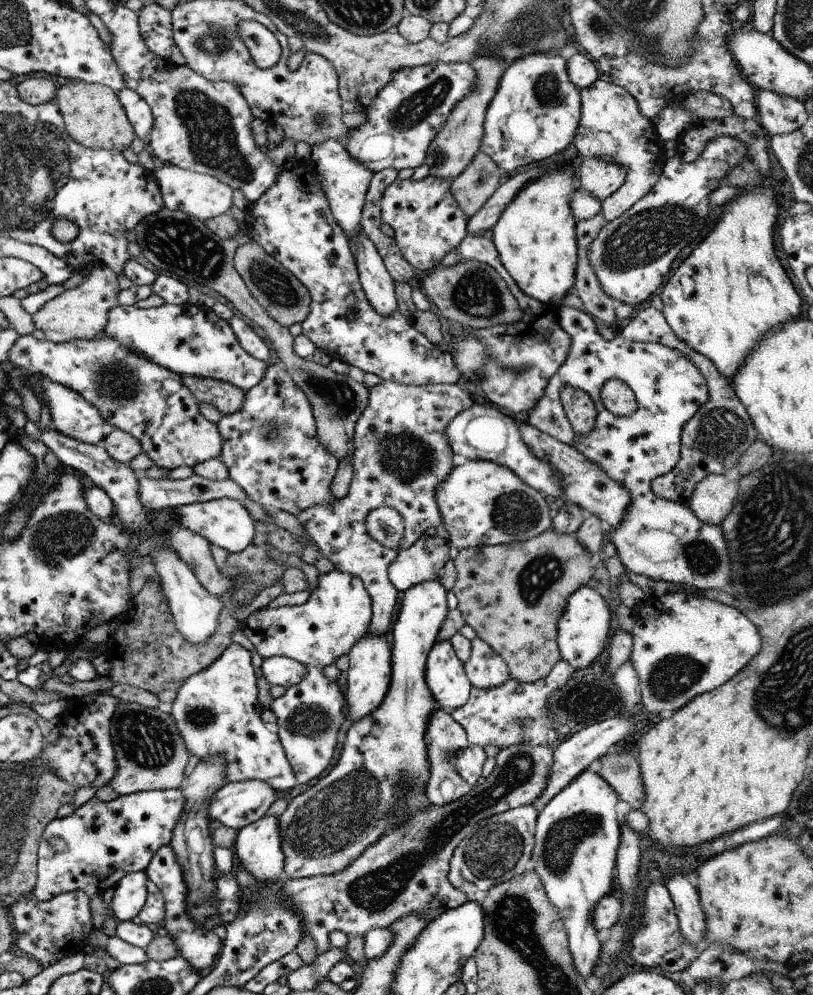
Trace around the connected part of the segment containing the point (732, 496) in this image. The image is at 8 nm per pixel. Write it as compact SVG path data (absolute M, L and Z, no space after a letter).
M710 474L696 484L688 506L701 522L720 526L730 515L738 492L738 481Z

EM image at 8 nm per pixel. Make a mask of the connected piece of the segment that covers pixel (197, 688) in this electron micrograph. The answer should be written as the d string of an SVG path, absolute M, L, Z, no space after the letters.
M232 642L218 661L185 681L173 701L170 715L190 756L198 756L200 761L223 757L226 783L261 781L275 792L286 792L294 788L298 782L284 753L284 748L281 746L278 734L270 732L262 720L263 709L257 698L258 684L256 670L251 662L251 652L248 648Z

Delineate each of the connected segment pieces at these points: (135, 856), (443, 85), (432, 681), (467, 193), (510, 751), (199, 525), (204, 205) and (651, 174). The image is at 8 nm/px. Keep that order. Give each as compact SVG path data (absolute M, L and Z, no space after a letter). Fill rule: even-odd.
M167 789L141 791L130 795L120 795L112 801L98 801L95 797L71 816L56 818L45 827L42 834L39 850L37 851L37 882L33 894L38 901L48 901L54 896L71 891L83 891L88 897L102 895L108 889L116 889L120 880L126 874L137 871L146 871L154 854L163 846L170 845L173 833L185 814L187 799L182 790ZM59 838L66 845L62 852L52 848L52 840Z
M433 63L397 71L393 80L364 106L367 120L344 141L347 152L375 174L392 168L416 169L425 164L430 144L457 105L477 88L478 74L470 63Z
M448 640L436 642L425 667L425 682L434 701L444 711L463 706L473 688L462 663Z
M479 151L462 175L453 181L451 192L468 218L472 218L499 188L502 174L494 160Z
M515 745L500 749L492 774L482 784L472 787L466 797L445 806L430 804L428 809L417 813L410 821L383 835L341 872L286 879L284 896L292 900L289 904L301 914L304 928L316 942L317 954L326 953L331 948L329 934L335 930L346 933L347 936L364 936L368 930L390 927L406 916L415 915L434 921L442 914L463 906L468 897L454 888L447 878L453 853L468 836L469 829L479 821L523 805L532 805L541 798L553 766L553 752L554 746Z
M230 498L185 505L173 512L176 514L178 528L189 528L206 538L211 545L223 548L229 554L243 552L255 536L256 521L253 520L242 502Z
M167 164L153 171L153 174L163 196L163 206L170 211L179 210L204 222L230 212L233 189L218 178Z
M600 77L594 85L580 90L580 94L581 122L576 130L575 138L572 140L576 158L595 157L613 161L615 164L620 164L627 171L624 185L601 202L601 214L606 218L606 221L614 221L624 212L627 212L640 198L650 192L651 187L658 181L665 166L664 162L666 162L665 149L663 148L664 140L656 132L652 120L645 118L641 114L636 100L619 85L614 85L607 79Z

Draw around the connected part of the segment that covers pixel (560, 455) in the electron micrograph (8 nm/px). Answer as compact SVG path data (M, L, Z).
M516 422L521 429L523 440L530 449L533 448L534 455L548 461L561 473L565 488L562 498L568 503L580 506L587 514L597 515L604 522L606 528L618 529L625 520L630 507L630 492L621 483L609 478L608 474L603 472L598 464L585 458L574 446L555 440L552 436L541 432L529 423Z

